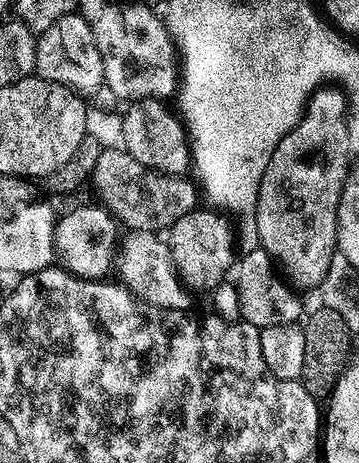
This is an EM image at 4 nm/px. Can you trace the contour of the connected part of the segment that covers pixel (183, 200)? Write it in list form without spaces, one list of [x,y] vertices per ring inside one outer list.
[[[116,147],[116,149],[100,148],[97,155],[97,163],[90,169],[90,184],[95,184],[95,189],[99,192],[98,204],[106,209],[120,226],[128,230],[150,230],[155,227],[159,220],[168,213],[168,218],[188,216],[196,208],[195,203],[201,199],[200,190],[196,182],[187,175],[168,175],[163,171],[147,169],[133,155],[129,155],[126,149]]]

